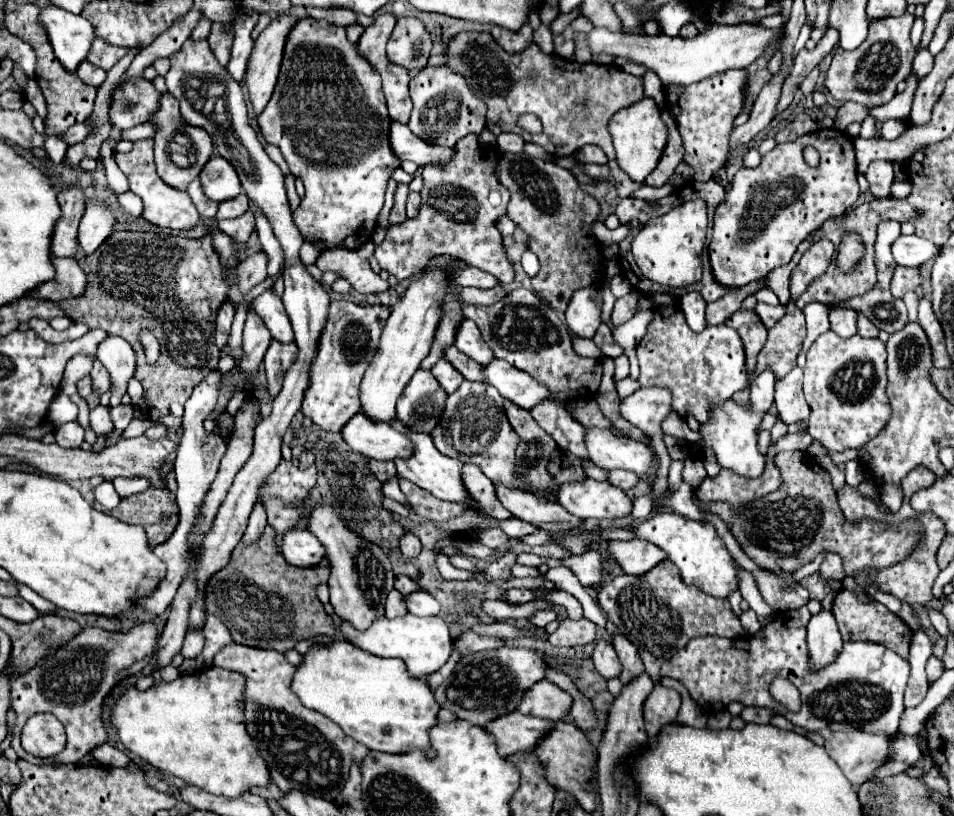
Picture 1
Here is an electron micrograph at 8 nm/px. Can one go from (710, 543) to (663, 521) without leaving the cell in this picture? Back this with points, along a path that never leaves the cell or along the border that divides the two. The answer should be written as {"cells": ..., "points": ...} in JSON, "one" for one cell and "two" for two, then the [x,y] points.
{"cells":"one","points":[[680,533]]}

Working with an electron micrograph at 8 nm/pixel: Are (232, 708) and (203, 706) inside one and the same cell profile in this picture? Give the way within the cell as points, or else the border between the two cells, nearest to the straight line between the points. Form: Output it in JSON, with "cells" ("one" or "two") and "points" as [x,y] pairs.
{"cells":"one","points":[[217,716]]}

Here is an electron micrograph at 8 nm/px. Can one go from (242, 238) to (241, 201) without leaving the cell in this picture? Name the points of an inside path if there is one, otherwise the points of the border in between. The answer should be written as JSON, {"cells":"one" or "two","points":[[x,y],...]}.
{"cells":"two","points":[[216,222],[225,219],[236,219],[237,217],[244,216],[244,214],[249,211]]}

